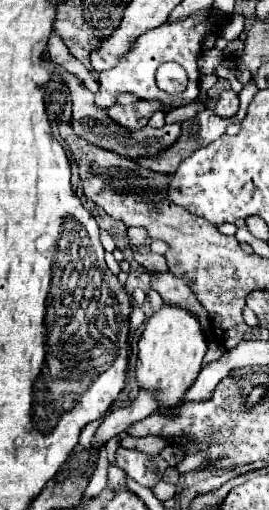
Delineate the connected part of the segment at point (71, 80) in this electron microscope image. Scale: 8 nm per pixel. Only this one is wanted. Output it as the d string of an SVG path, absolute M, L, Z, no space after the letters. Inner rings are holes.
M62 71L62 79L64 83L68 85L70 89L70 95L72 95L72 129L78 137L86 139L90 145L96 145L96 147L102 147L102 149L108 149L116 155L122 155L122 157L130 157L130 159L142 159L142 157L156 157L158 153L166 151L168 147L172 147L178 137L180 137L180 125L174 123L174 125L164 125L162 129L152 129L152 127L142 127L142 129L136 129L134 133L126 127L122 127L120 123L112 121L108 117L108 113L96 105L94 101L94 93L86 89L86 85L72 73L68 71Z

